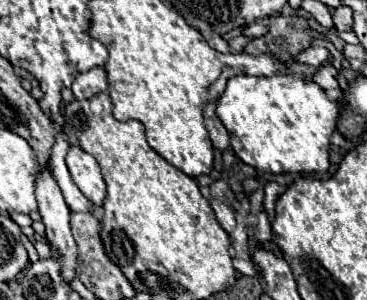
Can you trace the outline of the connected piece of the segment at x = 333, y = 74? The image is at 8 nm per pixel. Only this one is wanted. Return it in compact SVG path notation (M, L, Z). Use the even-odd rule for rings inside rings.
M325 64L325 66L319 66L319 70L313 76L313 82L317 82L323 90L333 90L333 88L339 88L337 76L339 72L331 64Z

